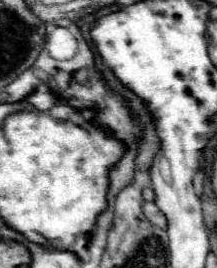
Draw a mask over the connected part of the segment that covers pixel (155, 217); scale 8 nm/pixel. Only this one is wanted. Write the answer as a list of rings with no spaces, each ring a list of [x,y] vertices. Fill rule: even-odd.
[[[145,203],[145,205],[143,205],[143,213],[147,215],[147,219],[149,219],[153,225],[157,225],[157,227],[161,227],[161,229],[167,227],[167,219],[165,219],[165,215],[161,213],[161,209],[159,209],[155,203]]]

